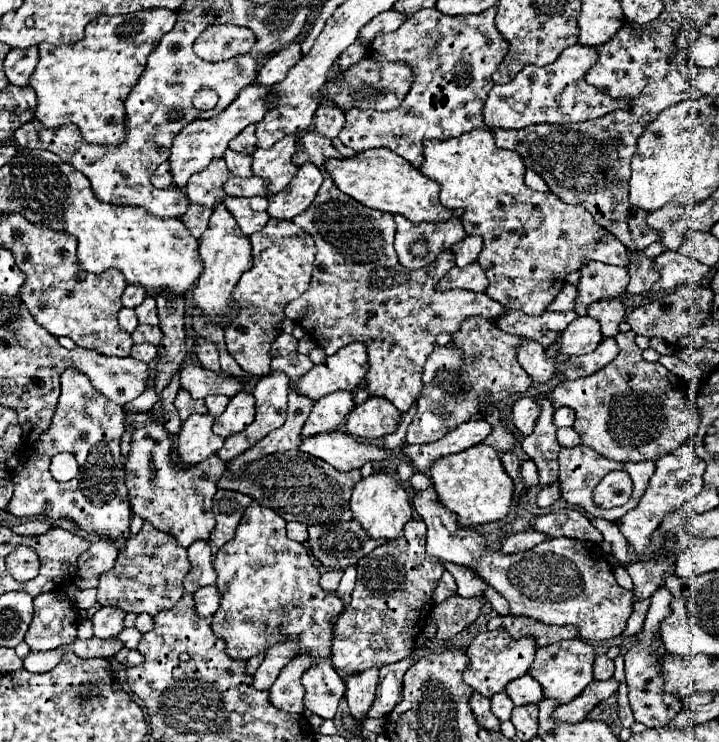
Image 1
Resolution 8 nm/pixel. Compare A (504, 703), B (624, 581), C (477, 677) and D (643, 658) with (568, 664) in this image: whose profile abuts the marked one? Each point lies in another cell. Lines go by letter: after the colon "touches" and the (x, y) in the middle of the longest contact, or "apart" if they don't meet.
A: apart
B: apart
C: touches (533, 661)
D: apart

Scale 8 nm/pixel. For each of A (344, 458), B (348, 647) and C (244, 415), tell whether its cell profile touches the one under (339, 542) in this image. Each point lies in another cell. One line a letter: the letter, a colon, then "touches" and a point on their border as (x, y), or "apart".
A: apart
B: touches (369, 553)
C: apart

